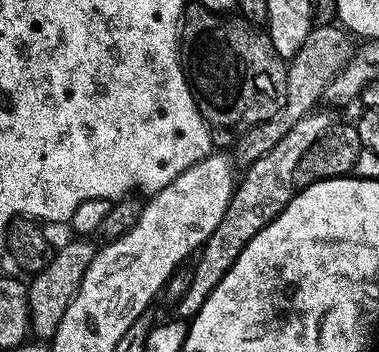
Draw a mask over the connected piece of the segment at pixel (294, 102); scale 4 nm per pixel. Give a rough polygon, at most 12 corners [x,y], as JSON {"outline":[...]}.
{"outline":[[315,25],[289,61],[287,98],[247,129],[233,157],[251,165],[320,102],[351,60],[353,37]]}

